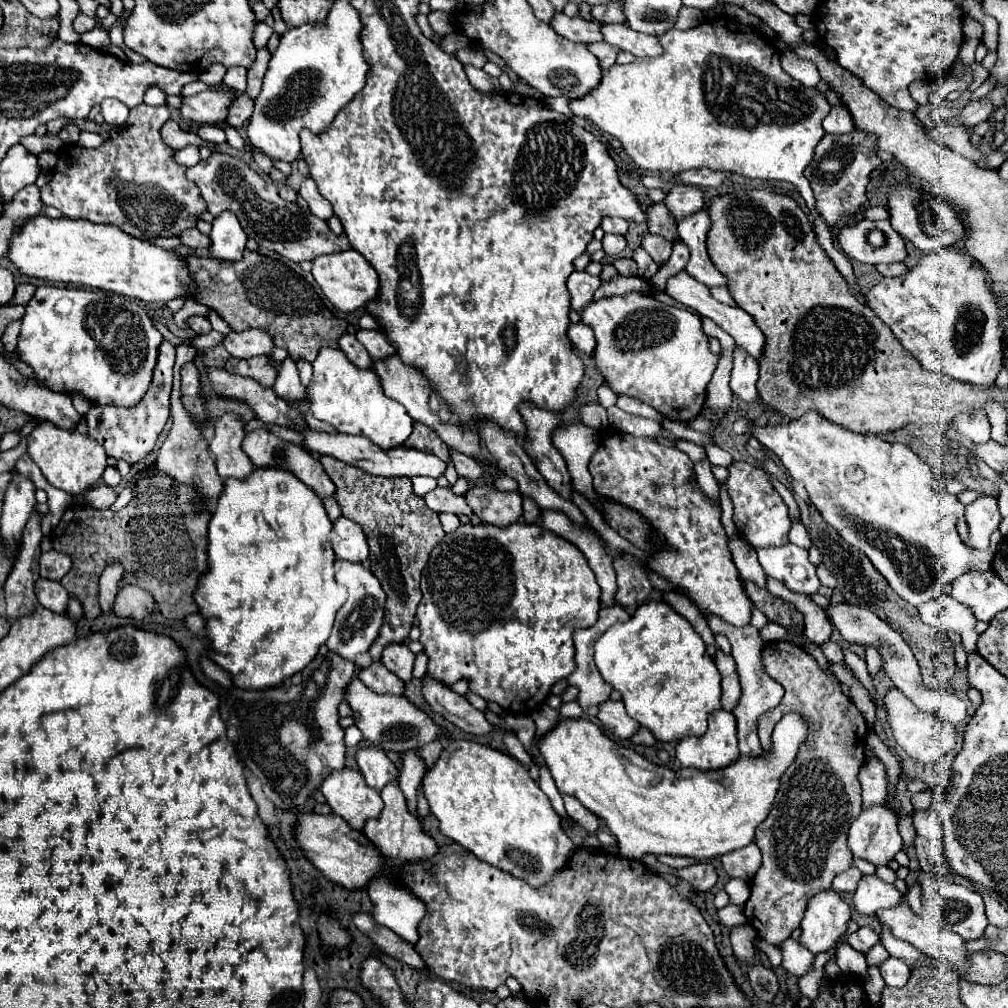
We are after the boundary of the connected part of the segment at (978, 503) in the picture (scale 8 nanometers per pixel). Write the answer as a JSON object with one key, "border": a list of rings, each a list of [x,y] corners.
{"border":[[[979,496],[973,504],[969,504],[965,508],[965,518],[967,518],[973,548],[987,550],[989,548],[989,536],[993,534],[993,530],[997,530],[999,522],[1001,522],[997,498]]]}

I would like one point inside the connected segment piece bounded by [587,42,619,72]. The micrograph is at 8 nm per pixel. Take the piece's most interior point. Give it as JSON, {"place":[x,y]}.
{"place":[606,53]}

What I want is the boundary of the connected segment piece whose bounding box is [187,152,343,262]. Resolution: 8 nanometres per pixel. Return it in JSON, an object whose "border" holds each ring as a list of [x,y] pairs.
{"border":[[[213,152],[207,160],[199,160],[189,168],[187,176],[199,186],[201,196],[207,202],[207,210],[213,216],[219,216],[223,210],[231,210],[241,220],[245,232],[255,238],[261,248],[275,250],[293,262],[315,260],[317,256],[343,250],[337,244],[339,236],[331,232],[327,220],[321,220],[311,212],[303,212],[297,202],[285,202],[271,182],[253,172],[239,158]]]}

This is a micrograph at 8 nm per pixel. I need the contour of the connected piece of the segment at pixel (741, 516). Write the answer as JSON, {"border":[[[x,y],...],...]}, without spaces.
{"border":[[[733,462],[729,466],[729,478],[725,482],[729,496],[733,500],[735,508],[735,526],[739,534],[755,548],[765,548],[765,546],[785,546],[789,544],[789,530],[791,530],[791,520],[787,516],[787,506],[781,500],[781,496],[775,492],[775,488],[769,482],[769,476],[747,462]]]}

